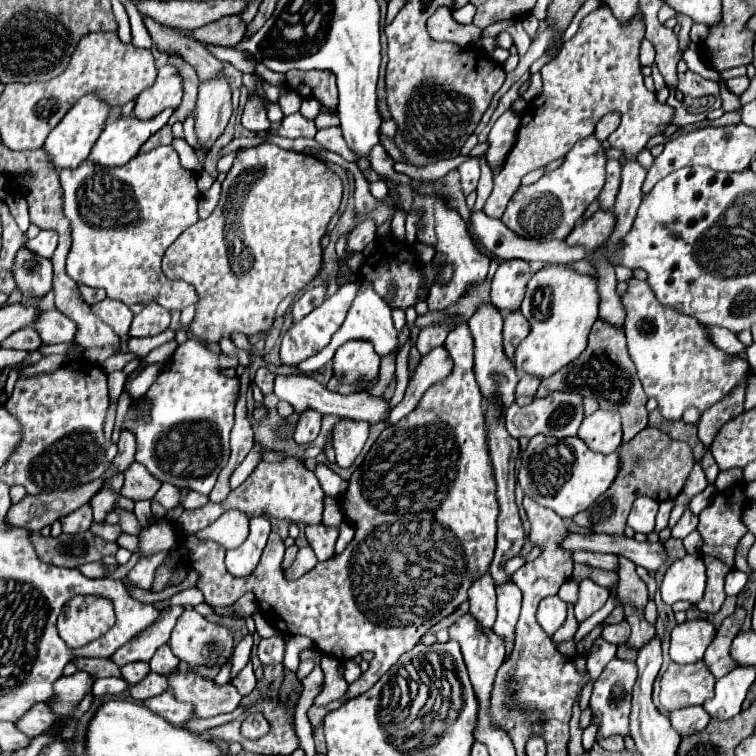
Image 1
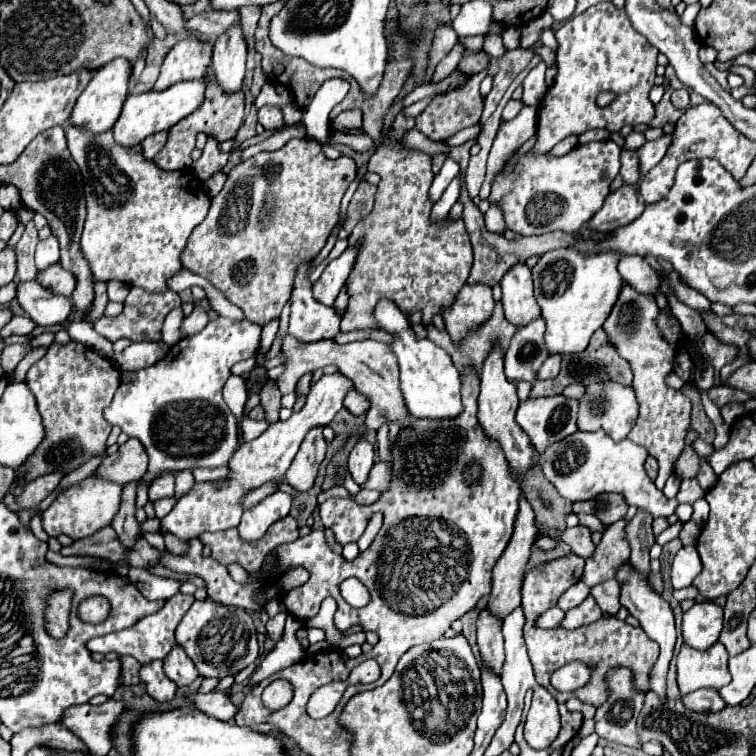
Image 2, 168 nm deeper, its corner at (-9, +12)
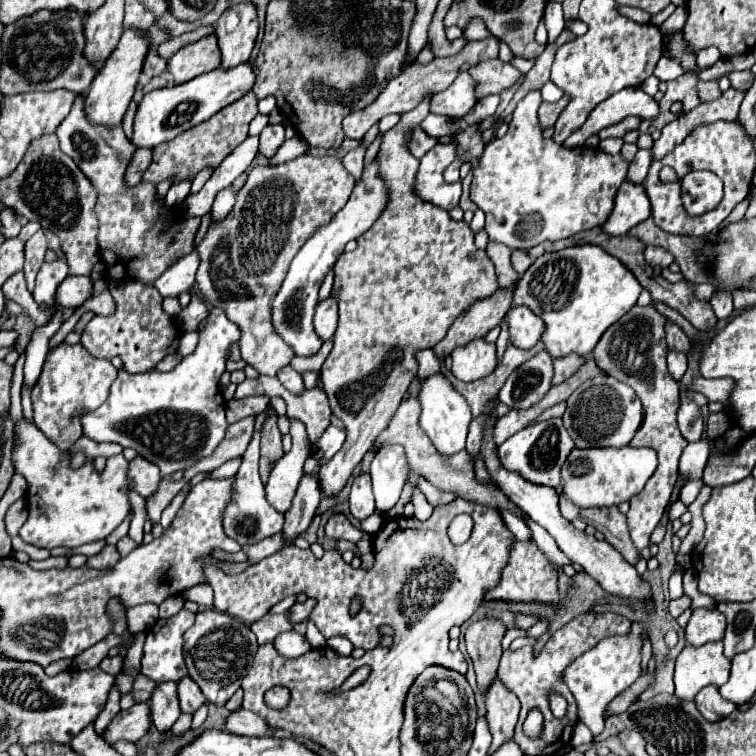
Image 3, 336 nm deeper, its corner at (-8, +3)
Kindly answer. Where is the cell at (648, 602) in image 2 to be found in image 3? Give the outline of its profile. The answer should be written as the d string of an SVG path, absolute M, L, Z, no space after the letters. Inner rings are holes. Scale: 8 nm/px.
M489 413L489 427L485 429L485 437L483 437L483 445L481 445L481 457L485 459L487 471L489 475L499 483L499 487L503 489L503 493L523 511L527 513L535 523L539 523L541 527L545 527L549 531L549 535L555 539L557 547L577 565L581 565L595 581L599 581L599 585L613 595L619 597L637 597L643 599L647 609L651 609L651 601L649 601L649 585L645 581L641 581L641 577L637 575L635 567L631 563L627 563L621 553L617 553L617 549L613 549L607 541L597 541L593 535L587 535L583 531L577 531L561 513L559 513L559 505L557 505L557 491L553 487L543 487L543 485L533 485L529 481L525 481L519 473L507 471L501 467L499 459L497 459L497 447L493 445L493 425L495 425L495 417Z

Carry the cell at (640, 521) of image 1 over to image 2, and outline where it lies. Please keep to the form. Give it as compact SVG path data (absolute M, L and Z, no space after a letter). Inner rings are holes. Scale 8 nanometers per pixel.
M574 432L556 444L550 444L542 454L542 470L544 476L554 484L558 494L570 502L590 500L604 492L620 492L624 494L626 502L636 506L638 510L646 510L652 518L668 518L674 514L678 502L668 500L662 490L648 478L644 472L644 460L648 452L646 448L634 444L632 440L614 442L604 432Z

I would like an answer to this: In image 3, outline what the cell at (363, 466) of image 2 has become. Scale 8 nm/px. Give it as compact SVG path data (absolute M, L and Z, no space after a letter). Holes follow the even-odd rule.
M369 475L355 477L351 485L351 495L349 495L349 509L359 523L375 513L375 499L373 499Z

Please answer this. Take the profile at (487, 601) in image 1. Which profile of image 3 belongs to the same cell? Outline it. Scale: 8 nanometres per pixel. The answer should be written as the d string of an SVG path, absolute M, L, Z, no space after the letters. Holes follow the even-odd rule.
M495 679L489 691L485 693L485 703L487 703L485 719L489 725L489 733L493 737L489 755L493 755L503 743L513 739L513 729L519 717L519 701L517 697L513 697L509 689L503 687L499 679Z

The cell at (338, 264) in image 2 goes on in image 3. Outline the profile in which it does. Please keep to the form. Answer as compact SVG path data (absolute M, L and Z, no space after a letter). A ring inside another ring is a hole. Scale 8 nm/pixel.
M333 297L321 301L315 311L315 329L321 341L329 341L337 329L337 301Z

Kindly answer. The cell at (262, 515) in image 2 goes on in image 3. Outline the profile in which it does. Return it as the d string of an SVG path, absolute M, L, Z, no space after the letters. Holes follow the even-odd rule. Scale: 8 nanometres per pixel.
M259 413L255 417L255 433L253 433L253 439L251 439L245 455L243 455L241 467L235 475L231 501L229 501L229 505L225 509L225 517L223 517L225 535L229 539L235 539L241 547L243 545L253 545L253 543L257 543L265 537L271 537L271 535L275 535L283 529L283 513L275 511L265 501L265 487L263 487L261 477L259 477L259 441L261 441L261 427L267 421L267 417L269 417L269 413Z

